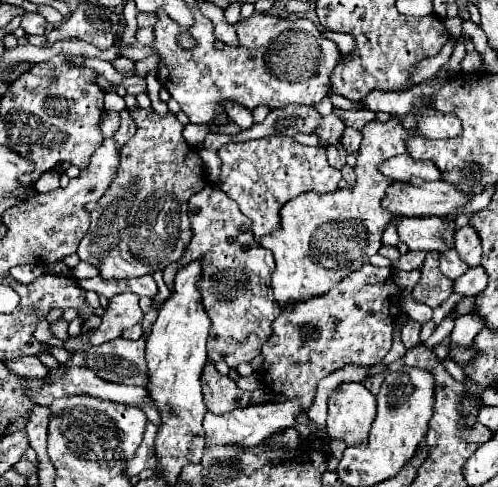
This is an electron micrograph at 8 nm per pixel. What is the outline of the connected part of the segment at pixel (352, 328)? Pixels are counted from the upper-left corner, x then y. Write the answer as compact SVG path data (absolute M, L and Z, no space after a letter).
M366 263L360 271L354 271L344 281L340 281L328 295L320 295L320 299L310 299L308 303L300 303L296 311L282 311L280 317L272 323L274 333L262 345L264 369L262 379L268 389L274 393L282 393L288 399L300 399L300 403L312 403L314 389L318 381L332 371L344 367L346 363L356 365L376 365L384 359L384 355L392 347L394 321L400 315L400 287L392 281L392 267L374 267Z

